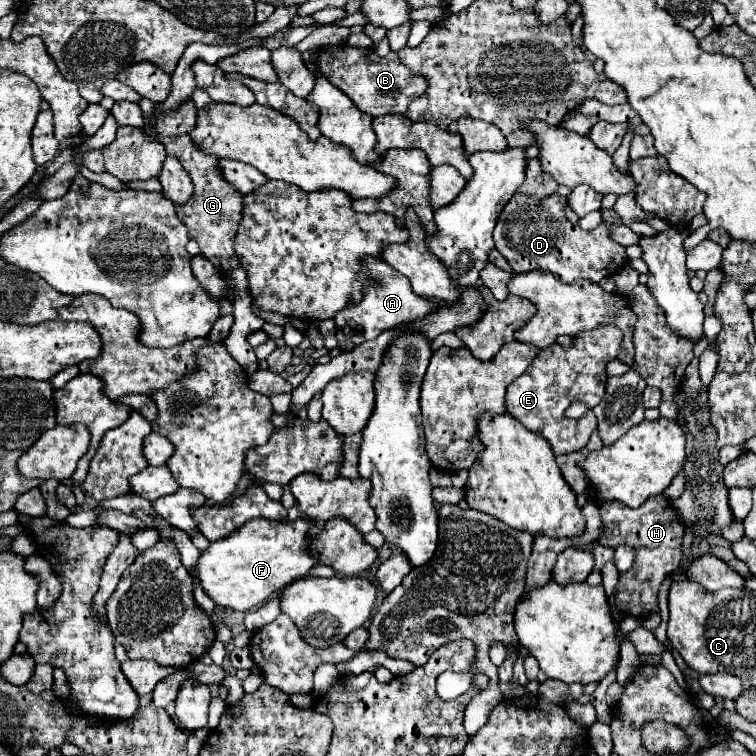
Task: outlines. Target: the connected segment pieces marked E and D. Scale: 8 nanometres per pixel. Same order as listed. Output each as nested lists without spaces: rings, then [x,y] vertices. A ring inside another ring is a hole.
[[[608,324],[608,328],[598,328],[596,332],[582,332],[578,338],[574,338],[574,346],[570,348],[552,344],[540,350],[526,372],[508,386],[508,412],[528,430],[546,438],[556,456],[582,450],[590,434],[596,430],[596,416],[592,410],[604,398],[608,380],[606,362],[618,356],[620,336],[622,332],[614,324]],[[574,400],[588,404],[588,412],[578,420],[572,420],[564,414]]]
[[[560,194],[548,196],[548,200],[536,200],[534,196],[514,196],[502,210],[494,228],[496,250],[508,260],[514,274],[530,270],[548,270],[564,282],[592,280],[600,282],[604,276],[616,274],[626,262],[624,246],[610,238],[612,224],[600,224],[594,230],[582,230],[578,224],[566,220],[562,208],[566,198]]]

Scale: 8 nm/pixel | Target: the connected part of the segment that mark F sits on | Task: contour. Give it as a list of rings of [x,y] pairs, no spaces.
[[[298,518],[296,522],[252,520],[226,540],[212,542],[200,554],[196,566],[204,592],[216,604],[240,612],[262,606],[272,594],[278,594],[292,580],[306,576],[318,564],[318,556],[312,554],[312,538],[308,536],[312,524],[310,518]]]

